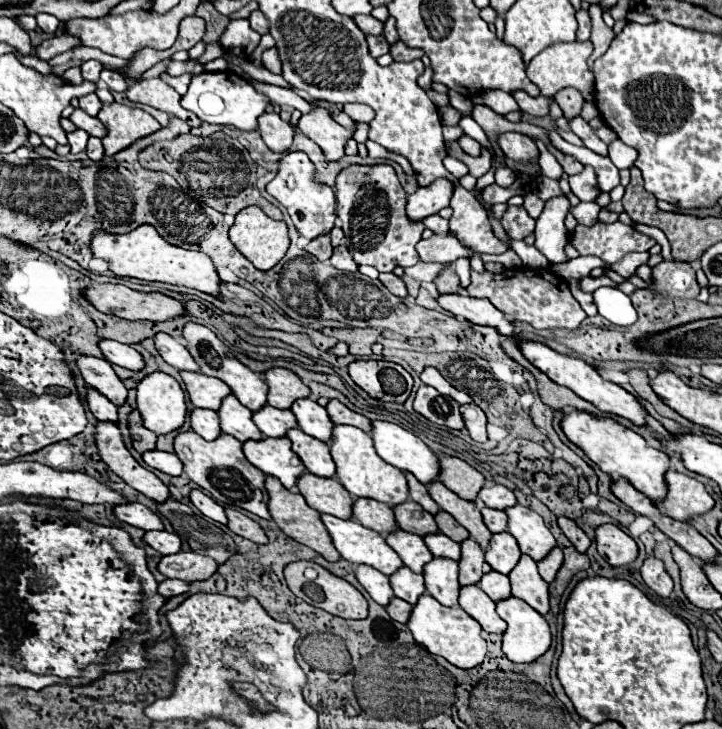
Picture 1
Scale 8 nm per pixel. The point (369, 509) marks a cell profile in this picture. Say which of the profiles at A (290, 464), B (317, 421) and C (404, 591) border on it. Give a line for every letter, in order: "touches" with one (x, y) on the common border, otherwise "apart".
A: apart
B: apart
C: apart

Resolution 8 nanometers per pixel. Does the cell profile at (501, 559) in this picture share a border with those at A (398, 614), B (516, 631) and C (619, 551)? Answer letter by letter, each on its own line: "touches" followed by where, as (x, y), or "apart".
A: apart
B: apart
C: apart

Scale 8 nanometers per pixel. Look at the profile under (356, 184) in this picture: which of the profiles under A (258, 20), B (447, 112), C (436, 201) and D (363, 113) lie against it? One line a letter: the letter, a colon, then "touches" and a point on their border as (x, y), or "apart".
A: apart
B: apart
C: touches (407, 214)
D: apart

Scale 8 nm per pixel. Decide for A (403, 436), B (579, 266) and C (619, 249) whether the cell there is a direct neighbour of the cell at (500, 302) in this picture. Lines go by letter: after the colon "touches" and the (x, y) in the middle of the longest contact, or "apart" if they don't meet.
A: apart
B: touches (557, 274)
C: apart

